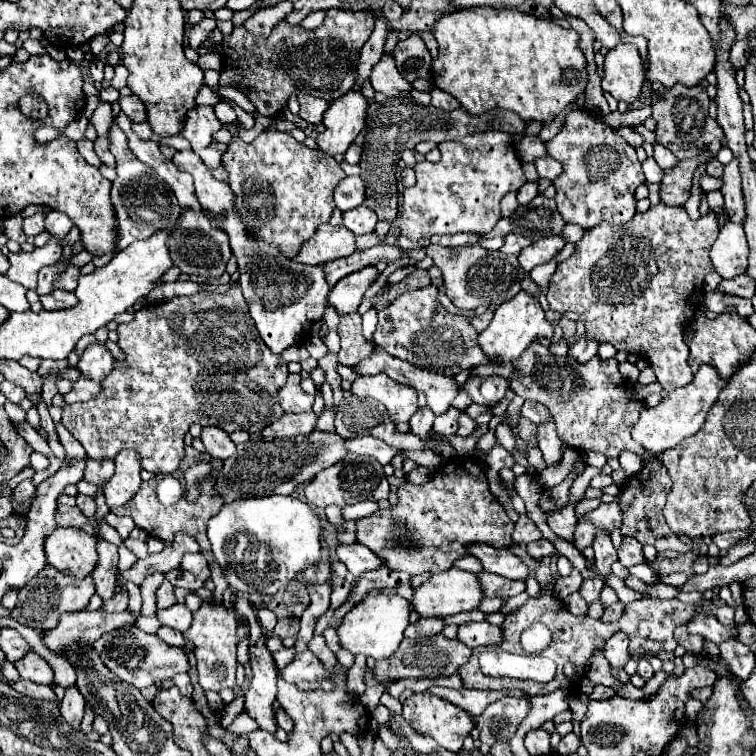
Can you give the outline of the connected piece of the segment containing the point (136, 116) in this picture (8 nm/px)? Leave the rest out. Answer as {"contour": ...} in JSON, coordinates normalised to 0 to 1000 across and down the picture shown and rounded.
{"contour":[[[172,124],[167,130],[159,130],[159,143],[175,161],[193,161],[193,140],[188,132],[183,132],[183,127]]]}

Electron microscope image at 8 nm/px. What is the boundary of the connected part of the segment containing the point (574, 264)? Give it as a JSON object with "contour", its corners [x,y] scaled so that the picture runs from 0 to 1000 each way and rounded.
{"contour":[[[881,270],[862,272],[852,283],[841,283],[831,296],[794,296],[778,302],[762,325],[762,333],[738,349],[725,376],[722,397],[733,413],[759,413],[772,426],[778,444],[791,452],[810,452],[815,463],[841,468],[862,484],[868,503],[886,521],[915,505],[910,484],[910,458],[905,452],[905,431],[910,431],[923,410],[931,365],[944,357],[939,328],[950,312],[950,291],[939,280],[926,291],[913,291],[905,275]]]}

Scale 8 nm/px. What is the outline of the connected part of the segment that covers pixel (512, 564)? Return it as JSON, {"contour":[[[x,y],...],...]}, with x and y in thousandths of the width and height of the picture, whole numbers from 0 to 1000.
{"contour":[[[619,720],[619,730],[630,735],[640,751],[640,757],[651,757],[675,767],[696,767],[698,751],[693,751],[690,741],[677,730],[659,728],[646,720]]]}

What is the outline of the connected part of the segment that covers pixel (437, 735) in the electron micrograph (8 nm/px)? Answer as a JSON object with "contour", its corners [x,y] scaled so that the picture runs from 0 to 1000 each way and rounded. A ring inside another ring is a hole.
{"contour":[[[569,915],[545,918],[545,921],[532,931],[532,937],[534,937],[534,939],[532,939],[534,952],[537,952],[550,968],[574,976],[582,987],[587,987],[587,989],[593,989],[593,992],[601,992],[601,995],[606,995],[606,992],[611,989],[614,976],[616,976],[616,974],[624,968],[624,963],[627,963],[627,950],[624,950],[616,939],[611,939],[611,937],[595,931],[593,926],[585,926],[585,923],[579,923],[579,921],[569,918]]]}

